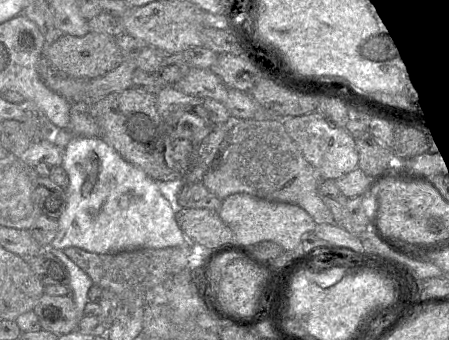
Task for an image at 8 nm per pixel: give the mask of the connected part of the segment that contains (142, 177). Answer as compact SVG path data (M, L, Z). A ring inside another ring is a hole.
M73 135L63 150L61 166L68 175L67 205L57 220L58 232L49 248L64 250L68 247L77 247L88 252L107 254L190 244L176 220L176 206L172 201L169 184L158 183L126 161L102 137Z

